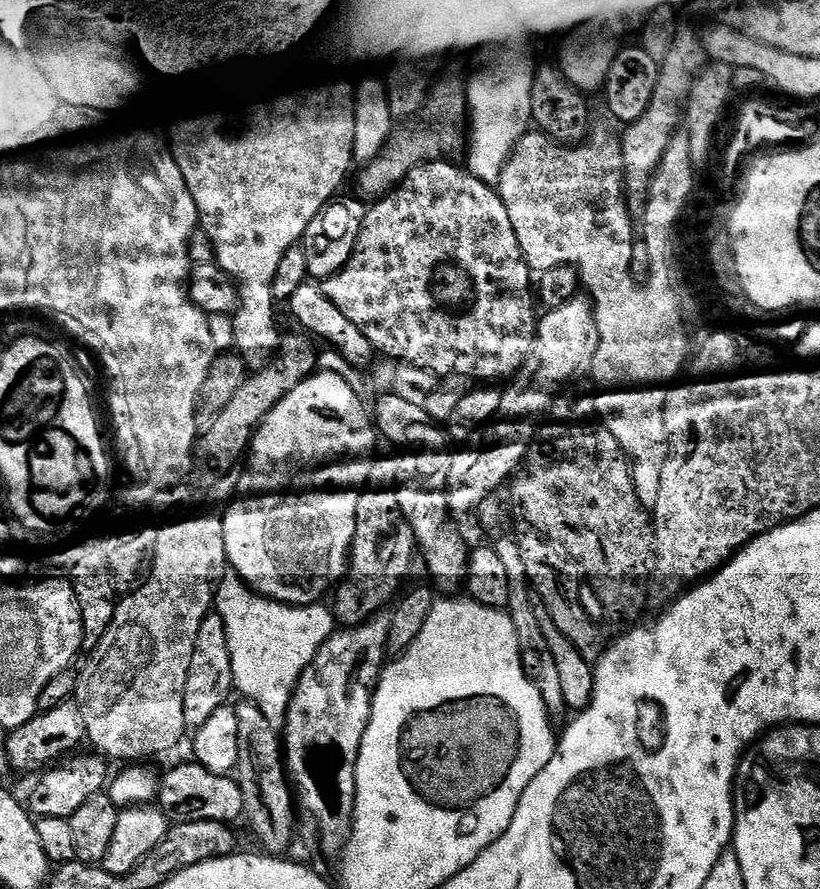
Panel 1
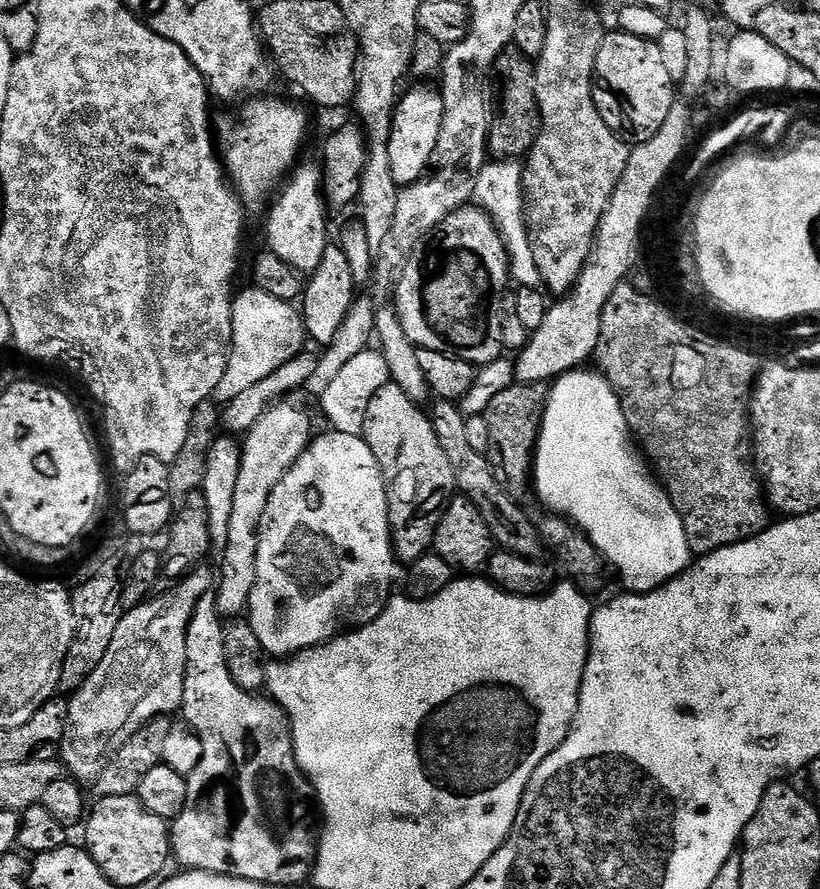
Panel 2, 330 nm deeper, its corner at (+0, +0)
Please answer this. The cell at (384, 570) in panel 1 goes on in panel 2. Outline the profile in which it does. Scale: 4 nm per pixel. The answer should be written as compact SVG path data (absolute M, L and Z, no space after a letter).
M393 382L382 386L370 399L363 438L374 450L374 458L378 458L378 466L384 472L393 553L401 565L411 566L435 545L440 515L457 495L450 458L446 458L438 434L434 434L431 415Z

